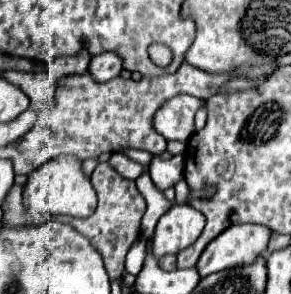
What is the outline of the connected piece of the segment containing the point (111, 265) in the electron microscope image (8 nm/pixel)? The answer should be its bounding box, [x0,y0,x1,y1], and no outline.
[61,164,145,278]

